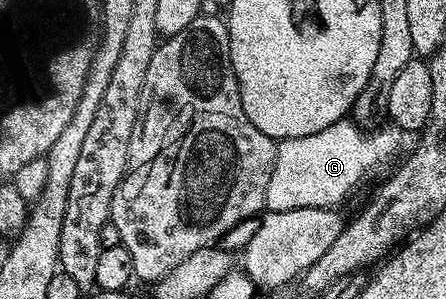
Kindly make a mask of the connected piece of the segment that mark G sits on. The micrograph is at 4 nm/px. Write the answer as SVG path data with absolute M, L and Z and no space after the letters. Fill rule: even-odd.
M345 119L330 123L330 127L322 131L314 131L314 135L302 135L298 139L279 142L274 171L270 175L270 187L266 187L265 206L274 213L306 207L340 207L363 183L367 173L386 164L399 151L400 137L401 130L388 123L369 131L355 121Z

